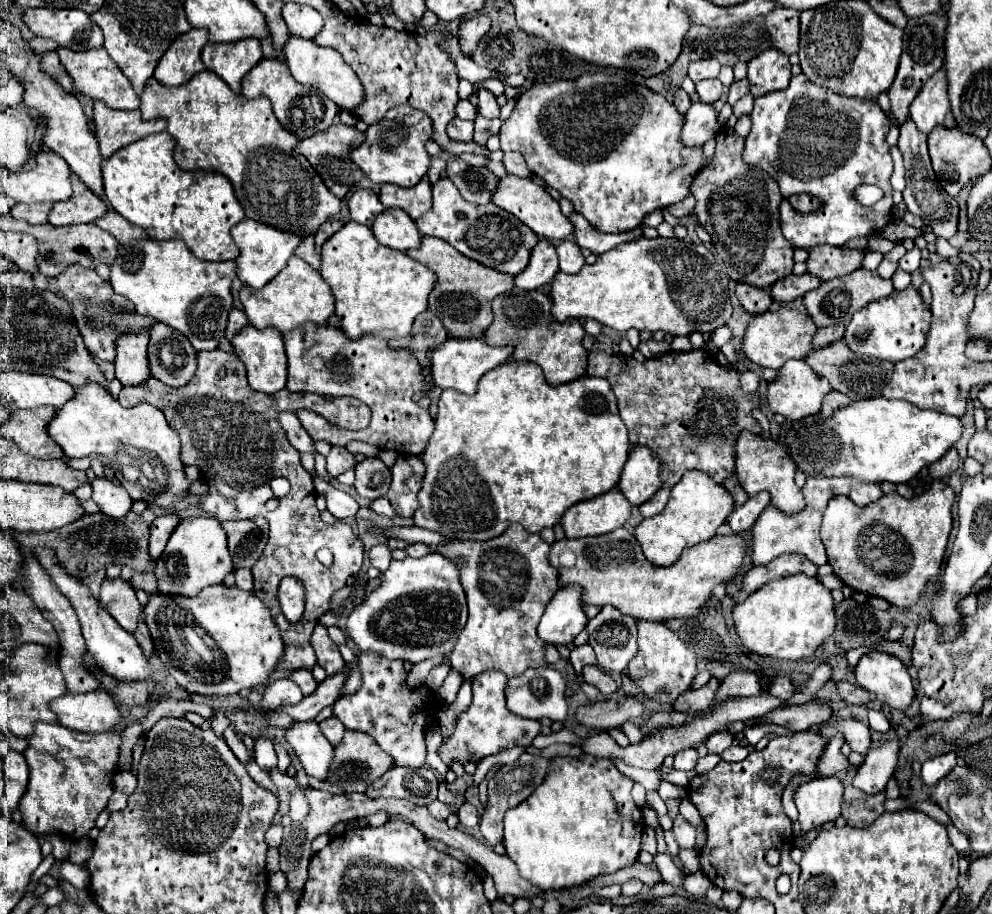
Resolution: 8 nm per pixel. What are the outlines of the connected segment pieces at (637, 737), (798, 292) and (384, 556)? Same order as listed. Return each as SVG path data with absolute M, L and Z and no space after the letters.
M625 722L620 726L620 730L628 737L631 744L639 743L642 741L642 733L630 722Z
M790 274L786 276L784 280L778 280L774 286L772 286L772 298L776 302L792 302L800 296L804 296L808 290L814 290L822 284L822 280L818 276L812 276L812 274L802 274L802 276L796 276L796 274Z
M378 544L374 546L369 552L370 560L376 560L376 568L380 568L380 572L384 572L389 567L392 559L390 549L386 544Z

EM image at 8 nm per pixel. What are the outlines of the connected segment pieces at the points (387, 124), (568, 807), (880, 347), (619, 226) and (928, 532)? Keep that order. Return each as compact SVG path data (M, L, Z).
M396 106L386 112L384 120L368 126L366 140L352 152L352 160L376 184L396 184L402 188L416 186L430 170L432 156L426 152L426 142L432 136L432 122L428 114L412 106Z
M582 754L578 758L570 758L570 756L556 756L554 766L550 766L544 782L528 796L528 800L524 800L522 804L518 804L516 808L510 808L504 816L504 846L506 846L506 854L508 858L512 858L520 870L520 876L530 880L534 886L542 888L542 890L560 890L560 888L574 888L580 886L582 882L588 882L600 874L612 874L624 866L630 866L638 860L638 852L640 852L640 838L642 838L642 830L644 830L644 816L642 810L634 804L632 800L632 786L634 780L628 778L626 774L622 774L608 758L596 758L592 754Z
M908 286L906 290L894 290L892 296L874 300L856 312L852 322L846 326L844 340L848 348L856 354L868 354L888 362L900 362L912 358L926 344L926 334L930 328L930 308L924 304L920 290Z
M596 72L596 74L582 74L578 80L558 80L558 82L552 82L552 84L534 84L530 90L526 90L518 98L518 104L516 104L514 112L510 114L510 118L500 128L500 144L502 144L504 152L508 152L508 150L520 152L526 158L528 168L536 176L540 176L546 184L556 188L562 194L562 198L572 200L576 212L580 212L594 228L598 228L600 232L614 232L614 234L618 234L618 232L630 232L630 230L638 228L646 214L650 214L654 210L668 208L668 206L672 206L676 202L682 202L690 194L690 184L692 184L694 176L704 166L708 166L708 160L704 158L702 146L700 148L688 148L680 140L682 126L684 126L684 114L680 114L678 108L672 102L668 102L664 96L660 96L660 94L656 94L650 88L640 86L640 84L630 86L630 82L620 78L620 76L610 76L610 74Z
M934 480L928 492L912 500L892 492L872 504L858 506L846 496L836 496L830 500L820 526L828 564L852 590L880 596L908 610L924 594L930 578L940 574L952 530L952 504L954 490L942 480Z

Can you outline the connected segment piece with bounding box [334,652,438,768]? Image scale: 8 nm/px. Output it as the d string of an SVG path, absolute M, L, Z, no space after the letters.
M362 652L358 656L358 664L364 684L356 694L340 696L340 700L336 700L334 716L340 718L348 730L370 734L380 748L394 758L396 766L424 766L424 734L428 732L428 726L436 722L438 702L434 698L426 700L424 694L406 684L406 670L400 660L388 660L386 656L376 656L376 652Z

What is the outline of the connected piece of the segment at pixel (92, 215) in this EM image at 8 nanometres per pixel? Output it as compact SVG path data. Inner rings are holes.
M70 174L72 180L72 188L74 194L66 200L66 202L56 202L48 222L54 226L66 226L66 224L84 224L84 222L94 222L96 218L104 216L104 212L108 210L106 202L96 196L88 186L84 186L84 182Z

